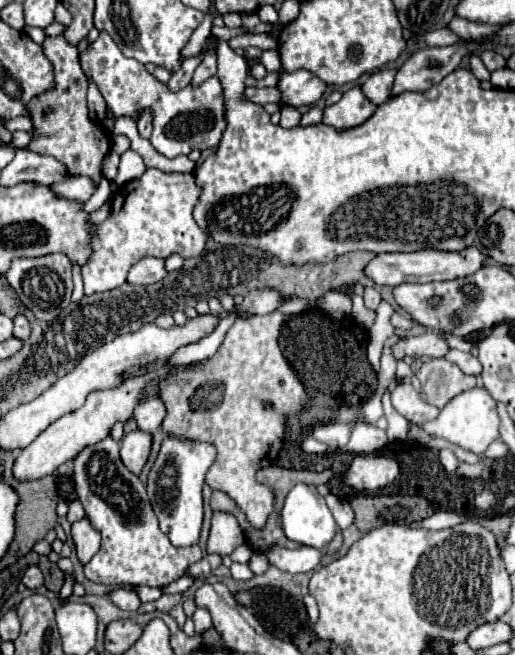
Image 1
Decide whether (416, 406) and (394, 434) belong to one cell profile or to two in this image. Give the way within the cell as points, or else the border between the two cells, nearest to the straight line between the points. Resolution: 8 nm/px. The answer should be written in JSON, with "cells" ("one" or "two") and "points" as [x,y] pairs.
{"cells":"two","points":[[390,393],[390,399],[393,403],[393,406],[395,407],[395,410],[399,412],[401,416],[404,416],[408,421]]}

